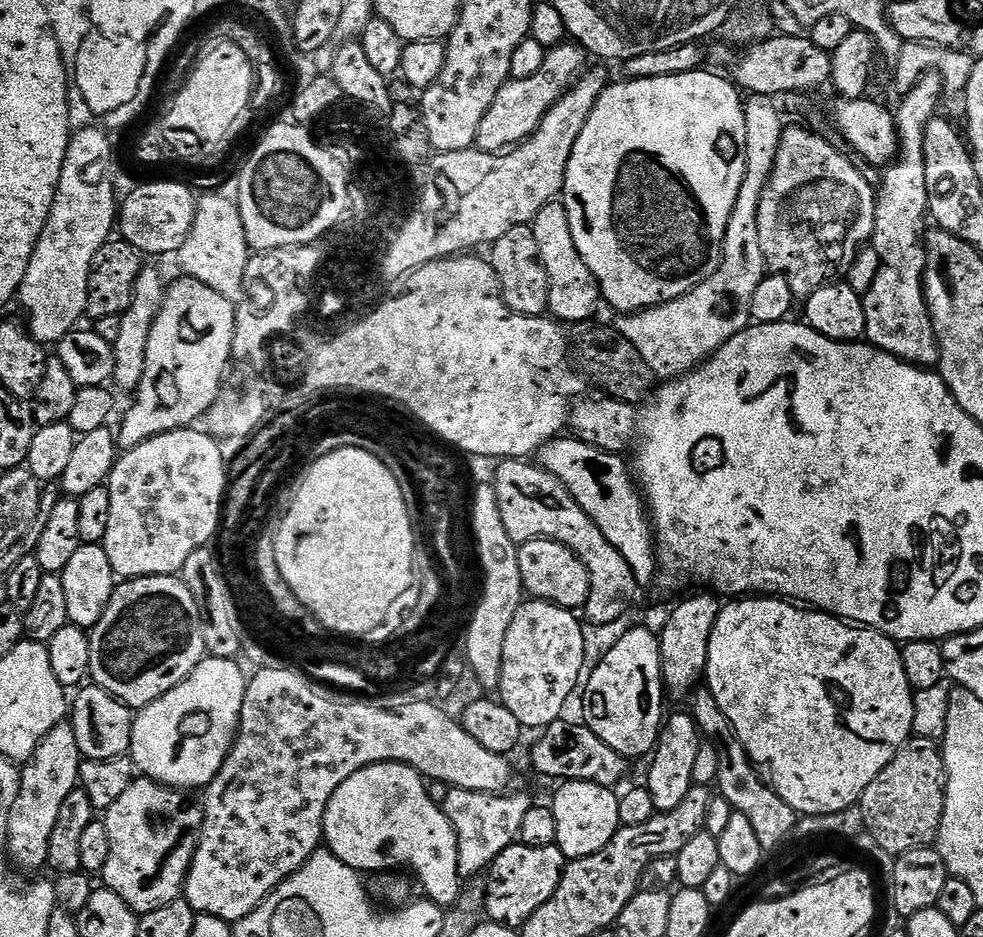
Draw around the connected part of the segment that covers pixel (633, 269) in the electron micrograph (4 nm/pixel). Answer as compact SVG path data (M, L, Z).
M697 70L645 80L628 78L623 81L625 84L609 83L598 98L586 126L582 126L578 142L574 142L574 150L566 166L562 203L566 210L566 218L570 218L570 234L574 234L574 246L578 246L582 262L590 266L594 278L600 283L603 303L617 308L617 313L640 312L644 308L670 302L694 290L694 286L706 282L706 278L710 278L710 274L714 274L714 270L718 270L720 265L726 226L730 222L734 202L738 202L738 190L742 190L742 178L746 174L746 114L741 89L737 88L731 79L723 80L712 72L704 71Z

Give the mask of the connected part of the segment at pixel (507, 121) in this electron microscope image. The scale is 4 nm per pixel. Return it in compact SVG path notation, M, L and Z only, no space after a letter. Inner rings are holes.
M565 42L557 48L545 51L544 61L538 74L530 74L530 78L521 80L508 79L498 90L498 98L494 98L494 106L486 110L486 118L478 125L478 138L475 147L481 148L483 152L502 152L521 144L526 138L538 130L542 118L564 97L564 93L584 75L586 53L579 43Z

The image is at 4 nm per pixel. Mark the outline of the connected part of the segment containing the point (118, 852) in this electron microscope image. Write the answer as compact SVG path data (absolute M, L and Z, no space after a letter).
M137 778L103 817L110 834L110 858L102 873L103 883L137 914L181 899L204 825L204 805L192 796L188 790Z

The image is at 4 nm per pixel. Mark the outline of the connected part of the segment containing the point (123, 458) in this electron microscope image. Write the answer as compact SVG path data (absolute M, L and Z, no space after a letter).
M196 426L175 428L169 432L152 436L149 440L142 441L138 446L127 449L117 459L116 465L112 467L112 472L108 476L108 483L106 485L110 494L110 526L106 530L103 546L106 550L106 558L110 558L110 566L114 566L117 577L174 576L183 573L186 566L186 558L190 558L190 554L194 554L194 550L207 548L217 539L220 531L220 517L224 506L224 497L230 483L230 472L228 476L227 470L224 469L224 452L220 449L221 441L213 436L211 431L203 430L204 432L199 432L198 429L199 427Z

